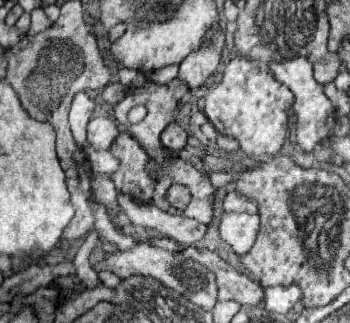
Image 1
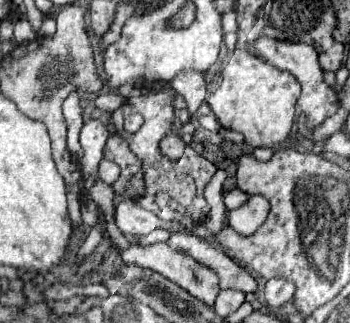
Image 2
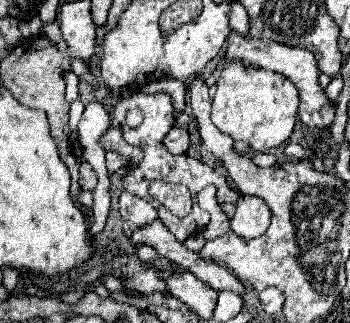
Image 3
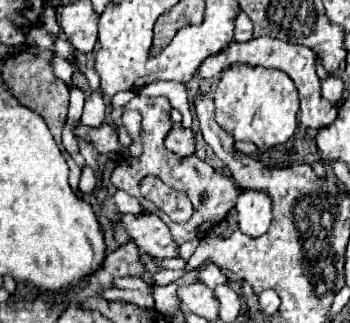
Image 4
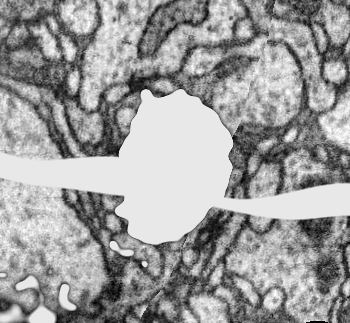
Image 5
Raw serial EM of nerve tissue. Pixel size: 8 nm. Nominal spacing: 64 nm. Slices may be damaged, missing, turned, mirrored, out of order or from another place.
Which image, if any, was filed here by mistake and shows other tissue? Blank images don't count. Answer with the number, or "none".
none

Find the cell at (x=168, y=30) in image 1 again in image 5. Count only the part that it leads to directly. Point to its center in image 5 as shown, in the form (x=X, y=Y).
(x=125, y=4)

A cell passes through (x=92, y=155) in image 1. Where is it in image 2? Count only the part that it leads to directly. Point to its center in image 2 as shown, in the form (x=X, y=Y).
(x=110, y=173)

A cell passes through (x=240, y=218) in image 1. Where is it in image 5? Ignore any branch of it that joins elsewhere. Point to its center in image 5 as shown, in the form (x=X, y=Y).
(x=263, y=185)

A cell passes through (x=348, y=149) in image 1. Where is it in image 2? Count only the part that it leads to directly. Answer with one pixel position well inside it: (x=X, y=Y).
(x=339, y=142)

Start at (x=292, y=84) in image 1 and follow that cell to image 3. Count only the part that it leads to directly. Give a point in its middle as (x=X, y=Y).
(x=299, y=65)

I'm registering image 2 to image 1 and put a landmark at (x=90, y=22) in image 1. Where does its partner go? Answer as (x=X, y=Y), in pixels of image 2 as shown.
(x=87, y=30)

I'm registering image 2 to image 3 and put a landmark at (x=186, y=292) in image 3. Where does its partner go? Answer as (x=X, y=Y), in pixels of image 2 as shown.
(x=189, y=284)

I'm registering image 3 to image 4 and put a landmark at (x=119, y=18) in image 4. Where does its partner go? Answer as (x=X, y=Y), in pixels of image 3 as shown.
(x=119, y=18)

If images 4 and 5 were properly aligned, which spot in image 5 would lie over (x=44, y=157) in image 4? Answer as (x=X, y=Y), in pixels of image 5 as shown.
(x=40, y=153)

